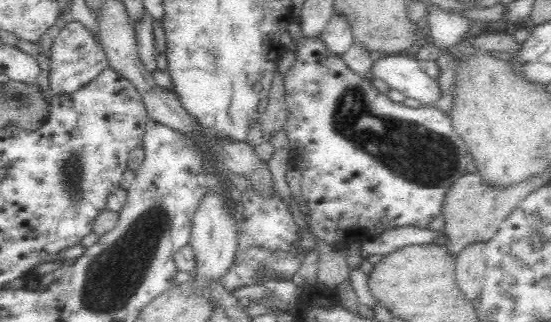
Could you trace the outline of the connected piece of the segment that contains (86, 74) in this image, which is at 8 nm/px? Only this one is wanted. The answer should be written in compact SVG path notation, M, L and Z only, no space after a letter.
M68 19L49 48L49 82L54 95L66 95L79 90L84 84L110 68L109 57L105 54L100 35L93 33L83 21Z

